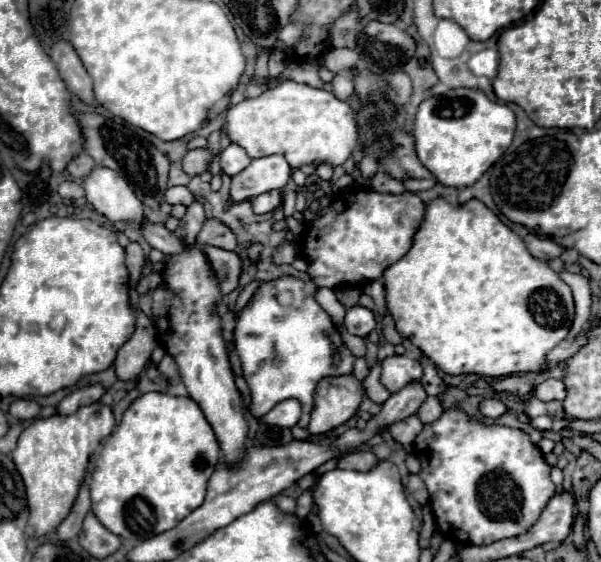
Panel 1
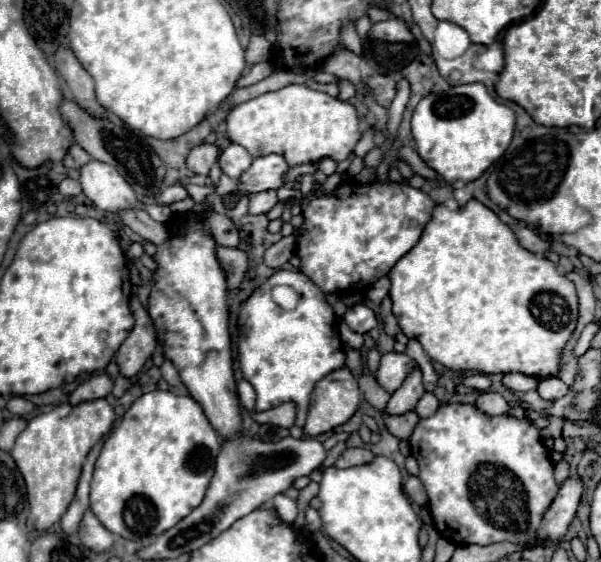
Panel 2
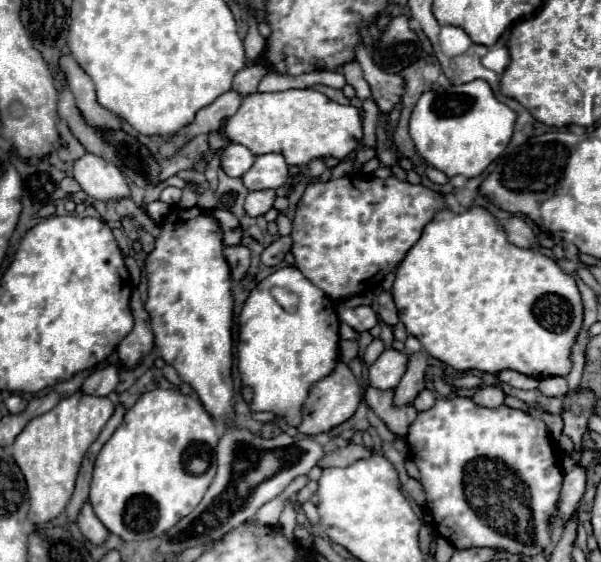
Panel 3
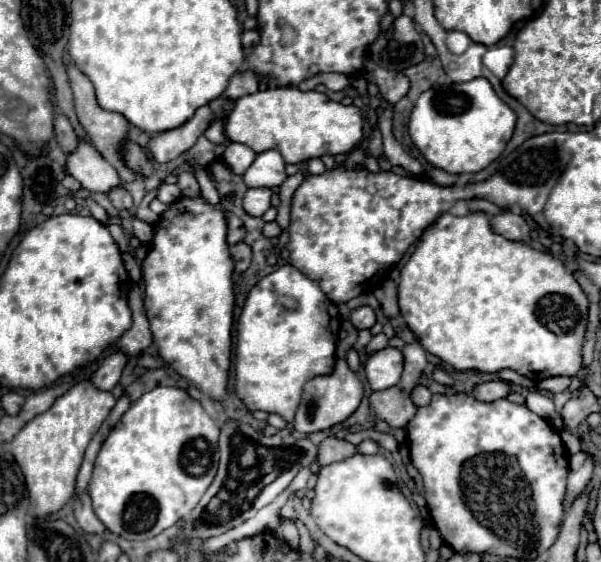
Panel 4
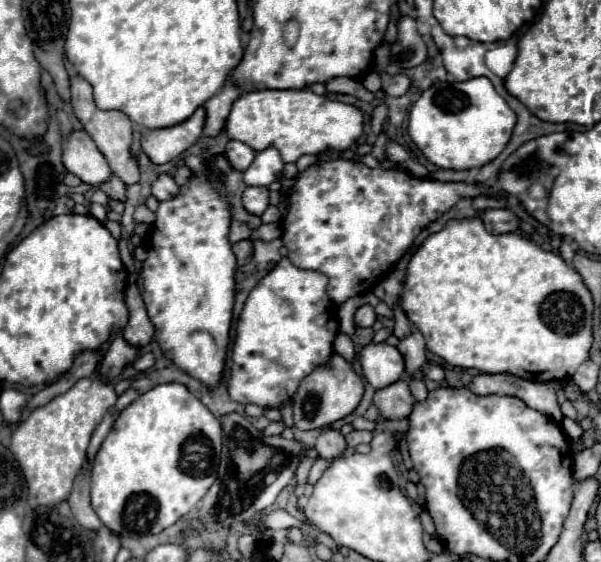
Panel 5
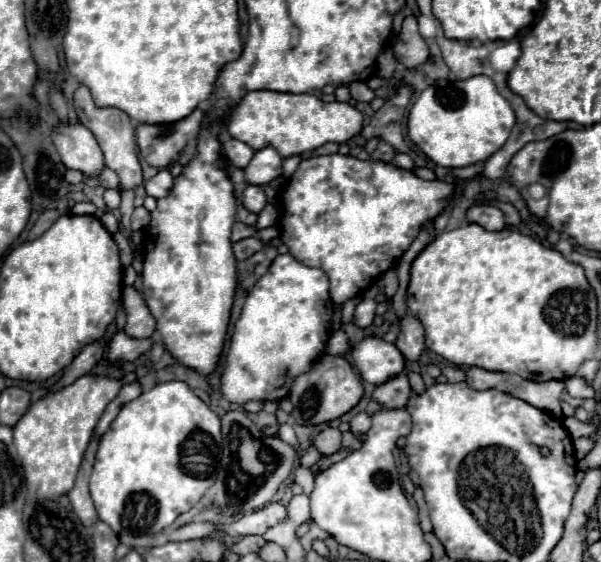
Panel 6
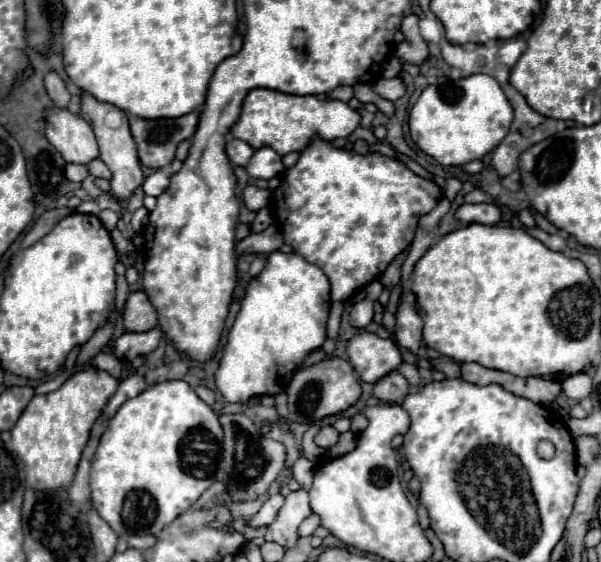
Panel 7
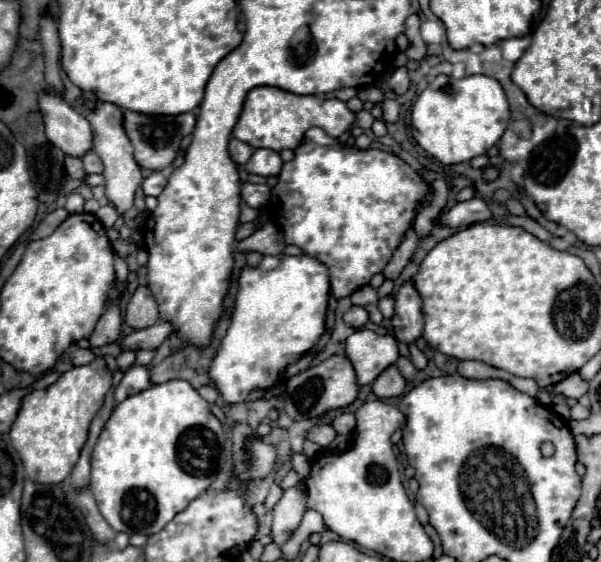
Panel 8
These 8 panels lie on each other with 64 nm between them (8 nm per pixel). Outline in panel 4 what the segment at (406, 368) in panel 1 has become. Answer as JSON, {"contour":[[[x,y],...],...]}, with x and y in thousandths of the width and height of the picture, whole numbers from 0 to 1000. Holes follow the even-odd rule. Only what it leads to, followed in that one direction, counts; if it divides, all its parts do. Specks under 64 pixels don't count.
{"contour":[[[636,619],[629,626],[619,626],[609,644],[609,673],[619,694],[642,694],[649,687],[659,687],[669,669],[669,651],[672,651],[672,633],[662,619]]]}

